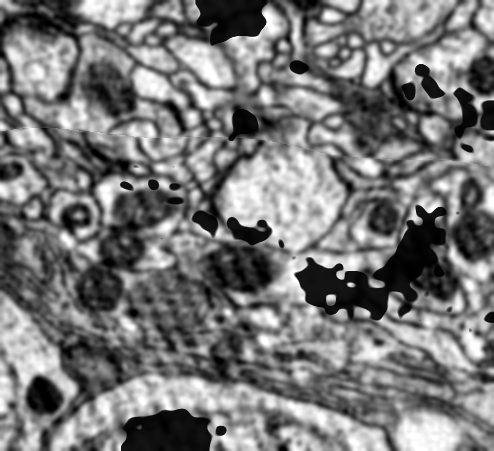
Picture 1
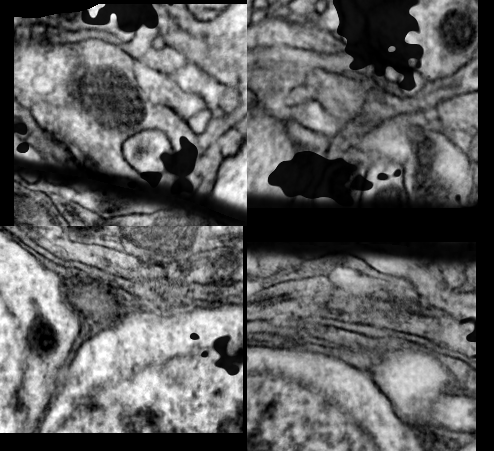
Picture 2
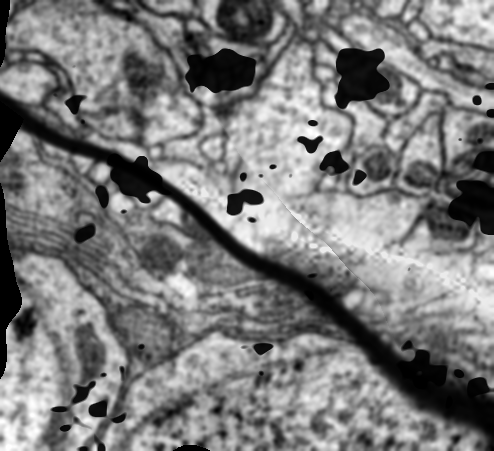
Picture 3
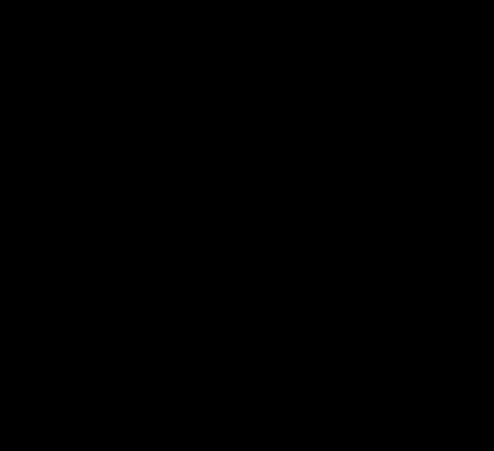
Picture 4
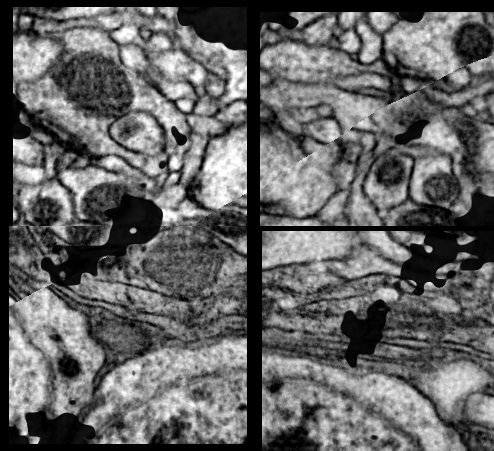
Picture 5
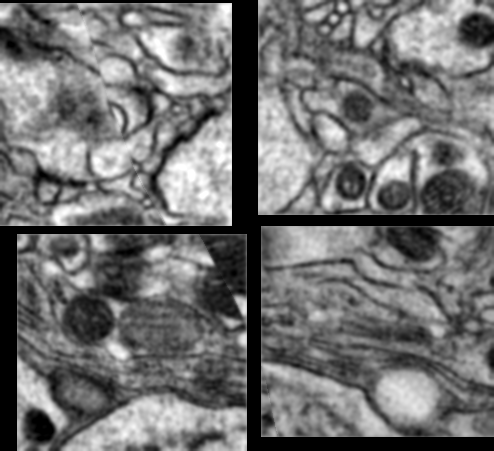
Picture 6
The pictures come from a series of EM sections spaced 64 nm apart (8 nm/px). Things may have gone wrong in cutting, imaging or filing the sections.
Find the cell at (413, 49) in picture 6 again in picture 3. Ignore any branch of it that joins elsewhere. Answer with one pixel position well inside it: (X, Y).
(478, 1)

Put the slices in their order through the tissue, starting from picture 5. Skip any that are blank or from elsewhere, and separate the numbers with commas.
5, 2, 1, 6, 3

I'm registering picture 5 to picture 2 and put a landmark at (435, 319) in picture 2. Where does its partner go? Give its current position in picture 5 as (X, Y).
(479, 329)

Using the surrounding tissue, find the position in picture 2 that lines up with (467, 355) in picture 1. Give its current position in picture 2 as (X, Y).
(447, 281)

